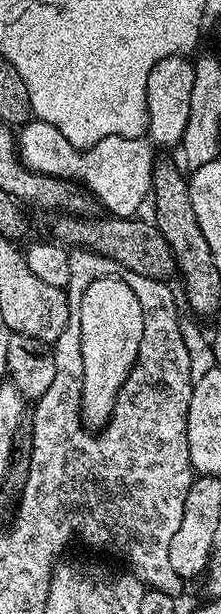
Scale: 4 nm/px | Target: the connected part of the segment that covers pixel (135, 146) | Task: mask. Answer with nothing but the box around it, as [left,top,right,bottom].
[17,119,157,218]

